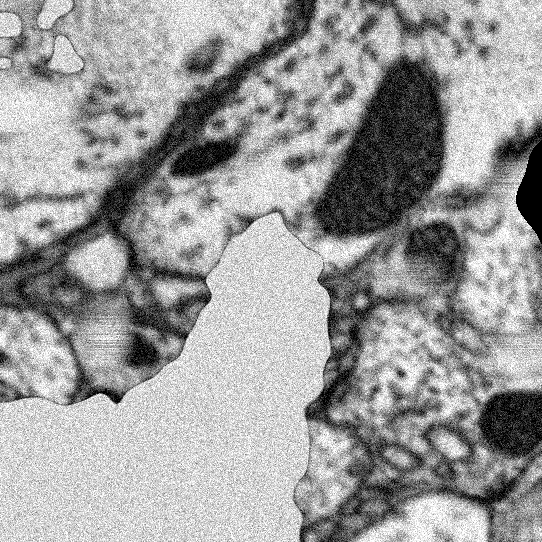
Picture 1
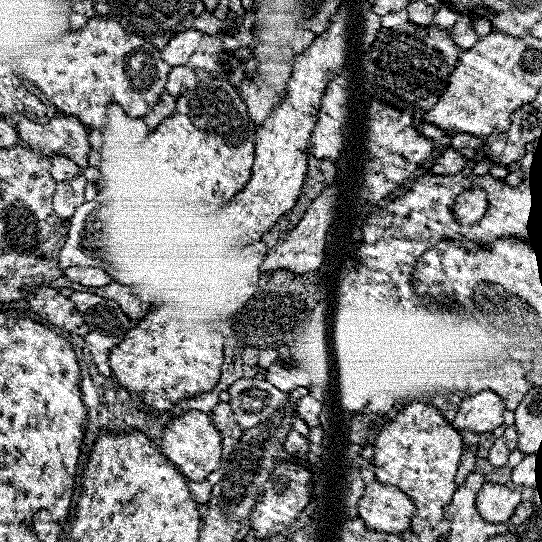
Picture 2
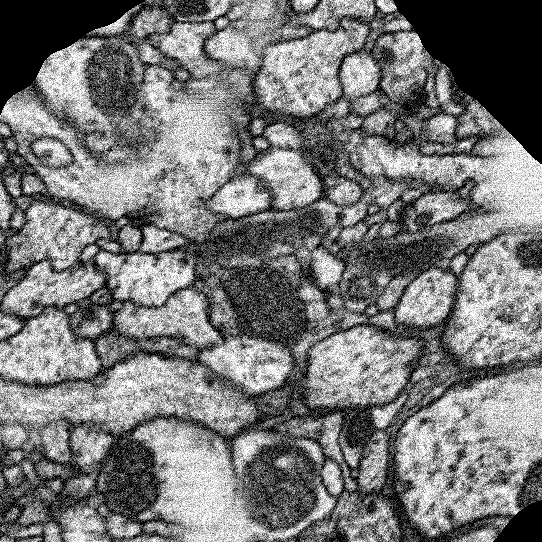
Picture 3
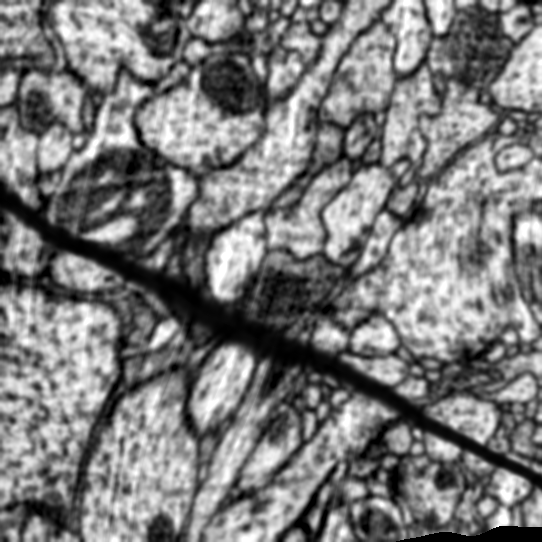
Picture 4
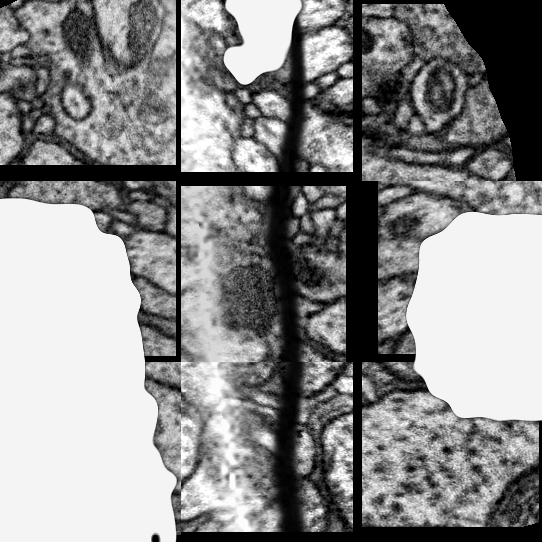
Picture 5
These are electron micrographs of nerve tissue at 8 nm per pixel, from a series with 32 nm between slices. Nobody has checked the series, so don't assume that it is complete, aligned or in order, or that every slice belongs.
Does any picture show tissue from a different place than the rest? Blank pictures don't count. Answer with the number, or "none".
1

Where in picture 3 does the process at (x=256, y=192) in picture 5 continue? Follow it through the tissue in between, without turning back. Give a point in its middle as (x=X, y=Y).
(x=242, y=196)

